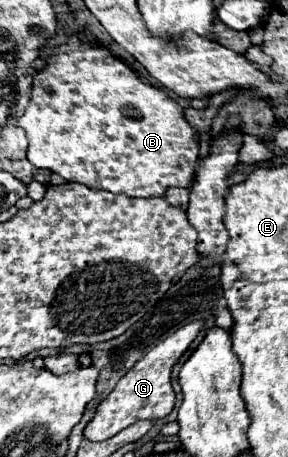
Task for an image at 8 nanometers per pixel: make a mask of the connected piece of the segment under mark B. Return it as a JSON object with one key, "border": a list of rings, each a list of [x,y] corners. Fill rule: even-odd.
{"border":[[[77,38],[51,52],[47,66],[35,74],[31,102],[17,120],[17,126],[27,132],[27,158],[33,166],[47,168],[67,182],[81,182],[99,190],[141,198],[163,196],[171,186],[189,186],[197,168],[199,146],[195,142],[195,130],[183,118],[183,108],[163,90],[137,78],[111,52]]]}

